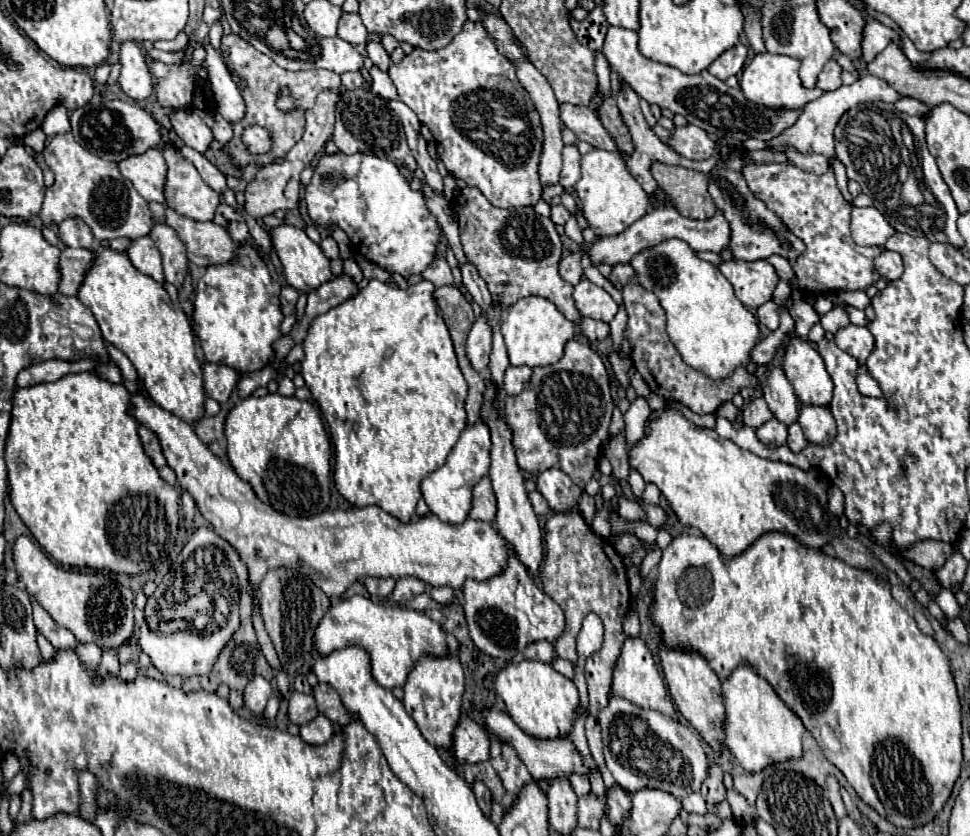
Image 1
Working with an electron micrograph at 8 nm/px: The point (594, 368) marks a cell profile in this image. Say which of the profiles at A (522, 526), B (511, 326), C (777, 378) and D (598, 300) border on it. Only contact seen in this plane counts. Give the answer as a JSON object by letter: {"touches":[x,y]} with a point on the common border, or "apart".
{"A":{"touches":[513,447]},"B":{"touches":[563,351]},"C":"apart","D":"apart"}

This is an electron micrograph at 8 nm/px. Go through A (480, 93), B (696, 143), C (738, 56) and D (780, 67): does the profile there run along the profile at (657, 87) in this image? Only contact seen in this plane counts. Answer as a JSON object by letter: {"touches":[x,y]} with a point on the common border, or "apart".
{"A":"apart","B":{"touches":[699,127]},"C":{"touches":[714,75]},"D":{"touches":[765,105]}}

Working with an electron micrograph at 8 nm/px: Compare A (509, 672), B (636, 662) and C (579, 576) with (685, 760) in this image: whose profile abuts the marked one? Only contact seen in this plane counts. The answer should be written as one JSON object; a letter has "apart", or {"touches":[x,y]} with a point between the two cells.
{"A":"apart","B":{"touches":[644,707]},"C":{"touches":[604,707]}}

